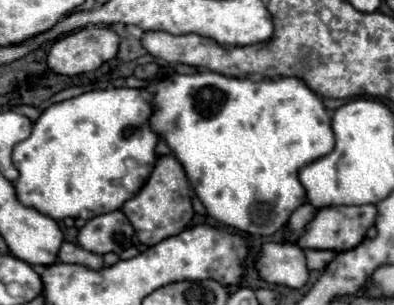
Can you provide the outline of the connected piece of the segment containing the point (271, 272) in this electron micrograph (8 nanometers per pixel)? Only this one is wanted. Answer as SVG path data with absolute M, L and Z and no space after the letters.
M263 244L259 262L259 274L269 284L287 288L303 288L309 280L309 268L305 266L305 254L297 244Z

